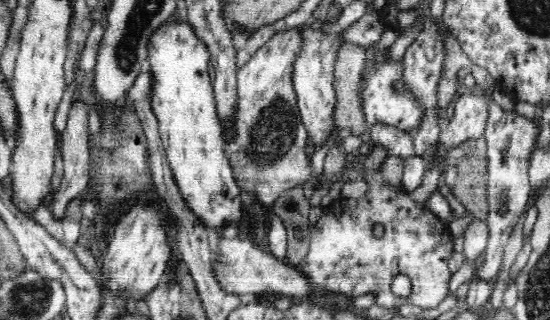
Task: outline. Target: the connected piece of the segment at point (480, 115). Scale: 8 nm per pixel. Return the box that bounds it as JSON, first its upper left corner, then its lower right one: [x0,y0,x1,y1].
[438,91,489,153]

